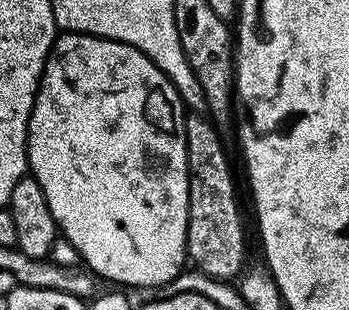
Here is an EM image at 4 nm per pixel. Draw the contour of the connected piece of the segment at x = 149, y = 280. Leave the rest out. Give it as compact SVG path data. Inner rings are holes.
M65 31L57 34L56 43L52 46L52 51L48 55L48 63L44 67L44 76L40 78L40 88L36 91L36 103L32 106L32 116L28 122L28 165L30 168L31 178L38 181L38 185L44 191L46 201L50 205L50 213L54 217L59 234L63 238L69 240L74 245L74 249L80 254L81 260L86 264L87 270L95 273L101 280L109 279L112 283L125 283L128 287L164 287L167 283L172 283L180 275L180 266L186 263L186 252L188 249L188 162L186 161L186 129L184 128L184 120L186 118L186 108L183 101L180 100L180 95L176 91L176 86L169 81L168 78L153 67L151 61L144 56L141 51L134 49L125 43L119 43L113 39L103 39L97 35L83 35L77 31ZM156 115L156 172L152 175L152 118ZM153 179L156 182L156 191L144 191L140 195L140 190L143 189L144 183L148 183Z

